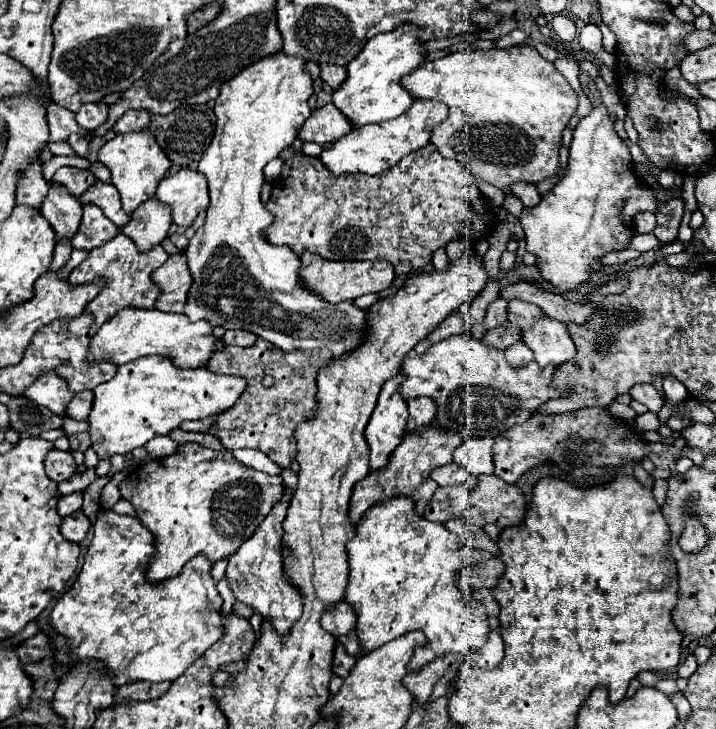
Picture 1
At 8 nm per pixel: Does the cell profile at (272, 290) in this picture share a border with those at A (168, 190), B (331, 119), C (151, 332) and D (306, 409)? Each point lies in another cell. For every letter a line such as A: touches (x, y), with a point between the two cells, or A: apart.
A: touches (207, 188)
B: touches (302, 123)
C: touches (197, 320)
D: touches (297, 348)

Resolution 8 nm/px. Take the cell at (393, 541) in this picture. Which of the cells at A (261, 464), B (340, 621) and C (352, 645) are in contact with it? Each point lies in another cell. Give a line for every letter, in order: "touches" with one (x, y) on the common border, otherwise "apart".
A: apart
B: touches (352, 610)
C: touches (358, 641)

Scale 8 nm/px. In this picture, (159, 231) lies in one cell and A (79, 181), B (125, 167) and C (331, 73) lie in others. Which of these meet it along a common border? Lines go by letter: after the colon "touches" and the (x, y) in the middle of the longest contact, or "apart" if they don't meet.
A: apart
B: touches (141, 204)
C: apart

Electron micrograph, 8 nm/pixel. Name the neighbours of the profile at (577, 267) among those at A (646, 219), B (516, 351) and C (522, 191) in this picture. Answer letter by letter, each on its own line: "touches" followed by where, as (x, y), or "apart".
A: touches (636, 215)
B: apart
C: touches (535, 204)

